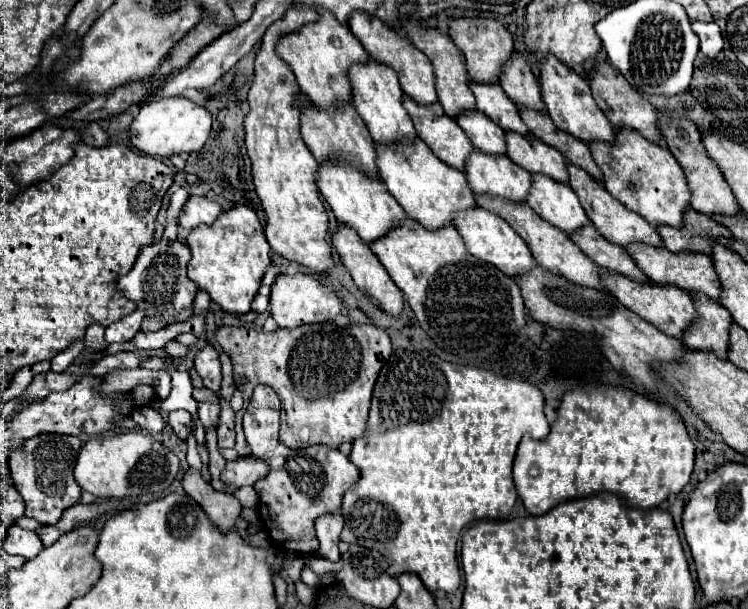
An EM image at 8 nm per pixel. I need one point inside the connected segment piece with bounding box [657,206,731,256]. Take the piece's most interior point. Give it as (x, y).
(699, 233)

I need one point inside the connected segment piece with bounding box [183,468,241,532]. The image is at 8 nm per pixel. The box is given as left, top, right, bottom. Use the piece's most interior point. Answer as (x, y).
(223, 508)

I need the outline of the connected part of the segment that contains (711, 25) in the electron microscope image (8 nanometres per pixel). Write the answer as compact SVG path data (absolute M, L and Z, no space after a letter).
M693 22L693 30L701 40L701 52L707 58L715 58L723 50L723 36L715 22Z

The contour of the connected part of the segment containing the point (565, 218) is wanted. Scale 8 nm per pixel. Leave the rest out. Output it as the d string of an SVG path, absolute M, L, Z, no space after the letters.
M531 176L531 182L527 204L543 220L563 232L575 232L589 224L589 218L569 184L555 184L555 180L547 180L547 176Z

